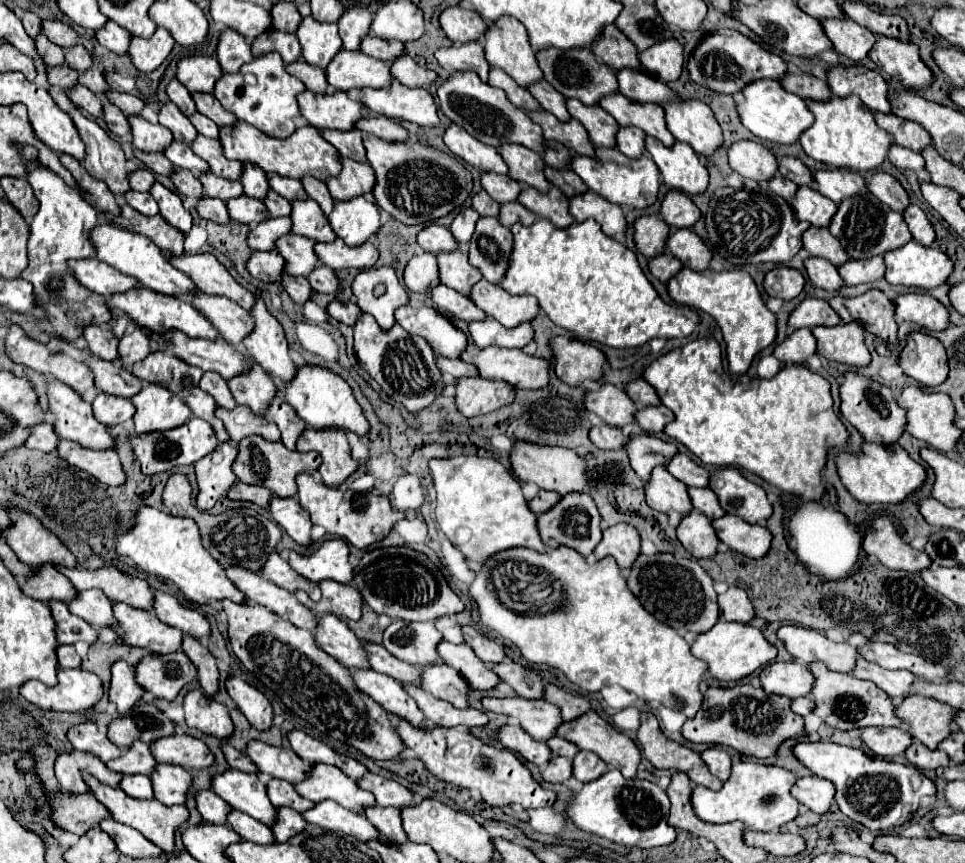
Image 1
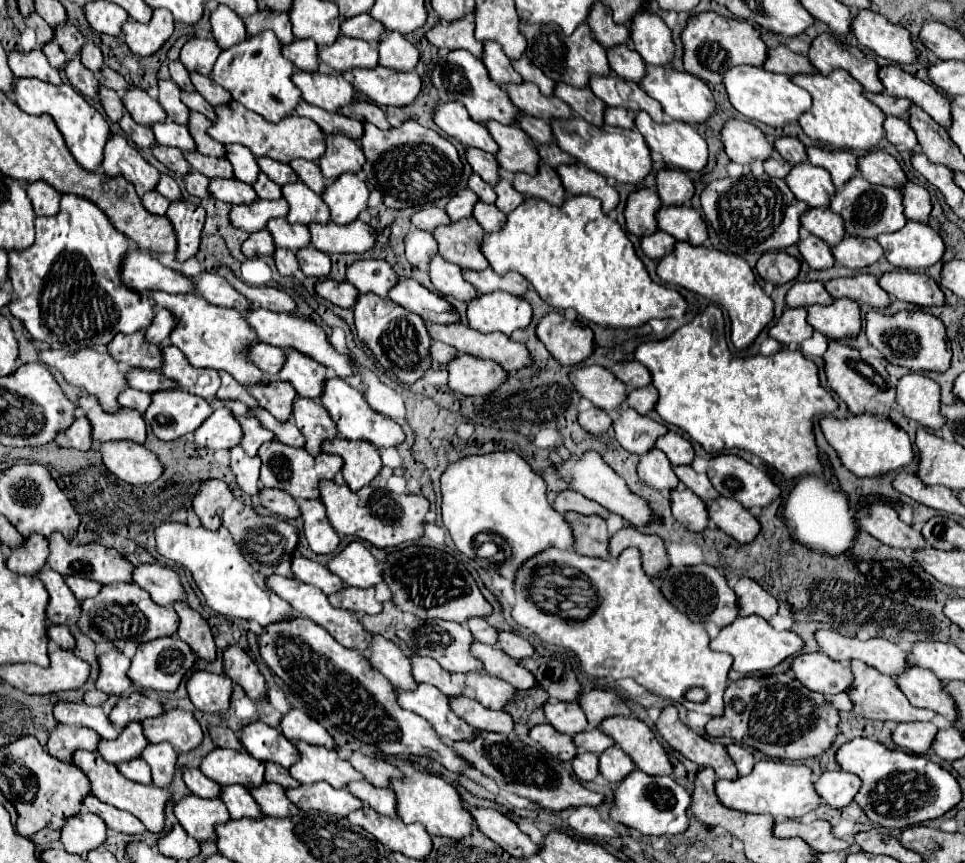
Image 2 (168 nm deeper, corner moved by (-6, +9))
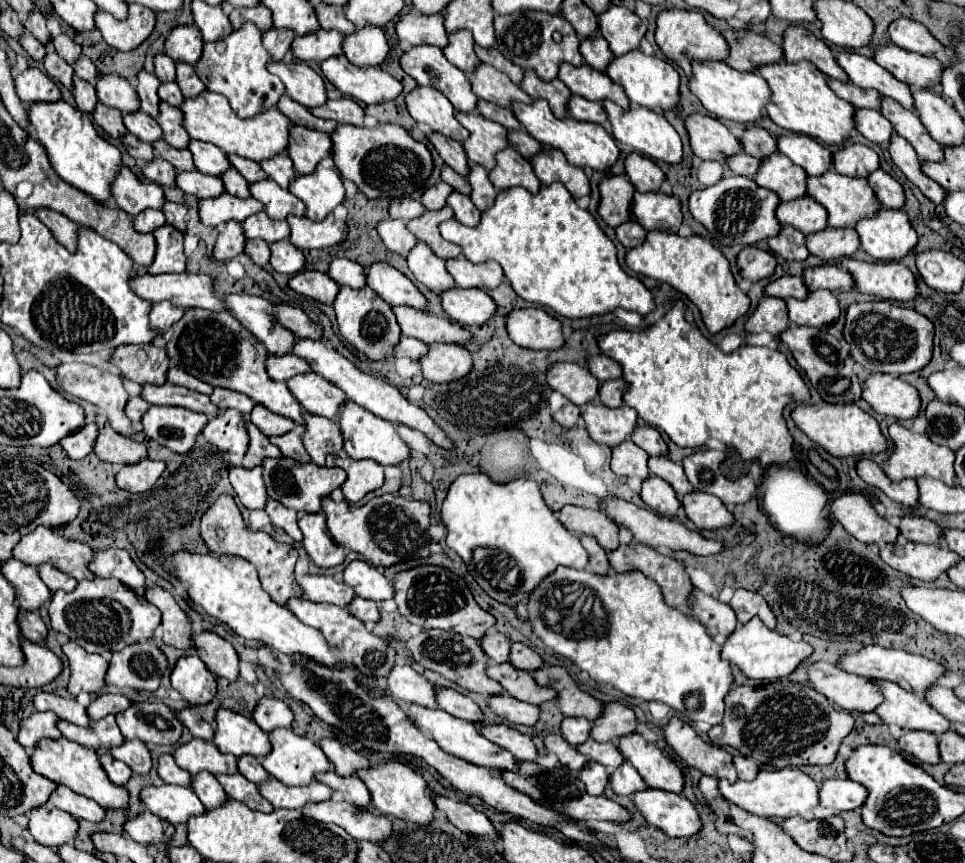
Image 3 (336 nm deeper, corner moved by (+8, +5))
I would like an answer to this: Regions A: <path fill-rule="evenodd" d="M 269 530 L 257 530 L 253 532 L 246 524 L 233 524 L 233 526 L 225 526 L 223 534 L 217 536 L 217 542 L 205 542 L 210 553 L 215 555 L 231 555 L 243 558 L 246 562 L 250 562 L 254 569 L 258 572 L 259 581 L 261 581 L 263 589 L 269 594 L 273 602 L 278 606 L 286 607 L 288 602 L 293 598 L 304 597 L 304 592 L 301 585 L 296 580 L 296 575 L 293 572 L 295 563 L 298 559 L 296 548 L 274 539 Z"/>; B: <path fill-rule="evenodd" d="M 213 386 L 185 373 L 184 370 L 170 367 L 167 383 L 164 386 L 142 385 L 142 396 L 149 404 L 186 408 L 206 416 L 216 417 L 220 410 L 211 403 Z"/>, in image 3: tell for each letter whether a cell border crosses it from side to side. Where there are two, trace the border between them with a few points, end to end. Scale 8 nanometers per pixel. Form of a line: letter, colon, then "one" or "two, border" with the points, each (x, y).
A: one
B: two, border (167, 382), (182, 385), (209, 396)

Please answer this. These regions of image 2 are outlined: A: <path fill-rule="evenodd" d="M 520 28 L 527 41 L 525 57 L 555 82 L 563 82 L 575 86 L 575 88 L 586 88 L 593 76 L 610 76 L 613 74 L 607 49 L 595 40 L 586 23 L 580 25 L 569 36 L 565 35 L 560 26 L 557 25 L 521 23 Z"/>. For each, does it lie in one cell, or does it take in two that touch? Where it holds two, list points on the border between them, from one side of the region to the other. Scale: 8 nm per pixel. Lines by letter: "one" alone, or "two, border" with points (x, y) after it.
A: one

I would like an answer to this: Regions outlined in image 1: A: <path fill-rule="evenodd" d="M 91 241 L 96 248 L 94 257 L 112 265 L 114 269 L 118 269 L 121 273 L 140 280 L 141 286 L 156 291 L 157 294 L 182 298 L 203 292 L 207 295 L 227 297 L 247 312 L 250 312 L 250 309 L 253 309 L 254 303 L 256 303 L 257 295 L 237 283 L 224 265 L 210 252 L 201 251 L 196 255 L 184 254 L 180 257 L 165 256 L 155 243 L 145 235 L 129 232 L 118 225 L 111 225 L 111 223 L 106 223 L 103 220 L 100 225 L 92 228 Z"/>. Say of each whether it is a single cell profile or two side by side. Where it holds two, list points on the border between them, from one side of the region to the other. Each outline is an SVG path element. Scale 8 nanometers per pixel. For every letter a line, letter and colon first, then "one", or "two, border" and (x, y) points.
A: two, border (166, 256), (173, 265), (190, 278), (200, 291)

